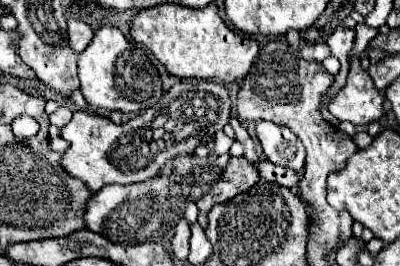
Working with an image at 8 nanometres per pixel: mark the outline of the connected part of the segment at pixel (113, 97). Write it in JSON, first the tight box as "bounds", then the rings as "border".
{"bounds":[79,27,163,113],"border":[[[101,27],[79,55],[79,81],[83,97],[95,109],[141,113],[153,107],[163,95],[161,77],[147,53],[131,45],[117,27]]]}

